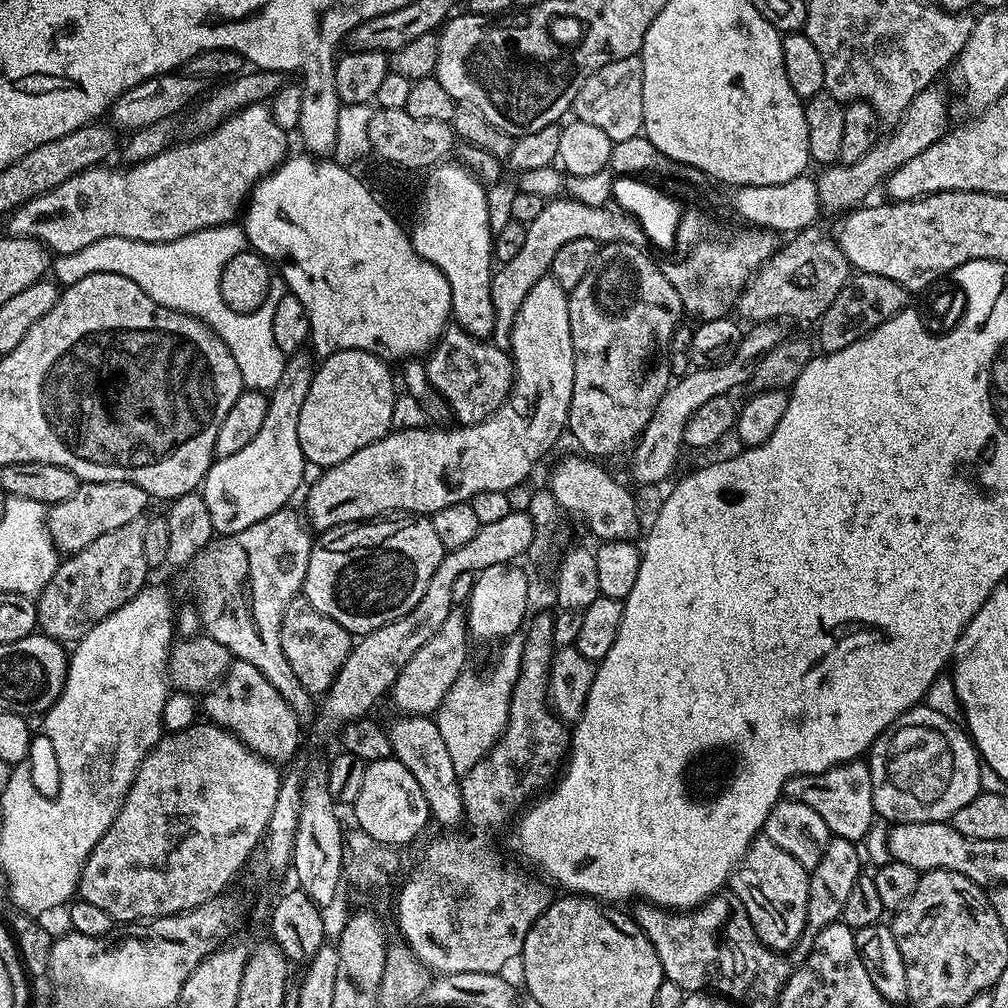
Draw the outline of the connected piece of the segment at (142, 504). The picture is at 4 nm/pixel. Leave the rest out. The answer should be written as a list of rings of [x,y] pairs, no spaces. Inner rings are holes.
[[[90,482],[81,483],[78,491],[70,494],[66,502],[58,502],[48,508],[48,528],[52,532],[52,541],[61,553],[71,554],[90,546],[102,534],[110,534],[110,530],[118,530],[118,526],[126,526],[126,522],[134,522],[134,518],[147,513],[150,497],[142,486],[134,486],[134,482]]]

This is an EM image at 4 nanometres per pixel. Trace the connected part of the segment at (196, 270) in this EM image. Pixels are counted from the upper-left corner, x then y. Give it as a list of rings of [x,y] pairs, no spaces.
[[[236,222],[220,224],[217,228],[203,228],[177,240],[157,244],[117,236],[98,238],[98,242],[82,246],[82,250],[57,255],[51,261],[50,272],[60,286],[82,282],[82,278],[90,278],[90,274],[122,274],[122,278],[130,278],[130,282],[142,286],[154,302],[198,318],[207,328],[214,329],[222,342],[226,342],[230,354],[234,354],[245,389],[268,394],[278,386],[286,361],[286,353],[278,350],[278,341],[274,339],[274,309],[289,291],[284,279],[276,274],[258,310],[239,312],[226,306],[220,285],[222,270],[234,254],[249,247],[247,231],[238,225]]]

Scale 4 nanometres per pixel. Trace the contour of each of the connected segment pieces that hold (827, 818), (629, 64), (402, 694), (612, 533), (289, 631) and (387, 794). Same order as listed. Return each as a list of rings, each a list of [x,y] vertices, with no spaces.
[[[863,759],[851,760],[849,764],[838,764],[817,776],[795,776],[785,784],[783,795],[816,811],[822,822],[826,822],[832,836],[841,836],[853,842],[865,839],[876,816],[870,770]]]
[[[639,55],[611,60],[606,66],[594,70],[594,74],[586,78],[582,90],[578,90],[571,111],[575,119],[590,122],[590,126],[598,126],[598,130],[603,130],[606,138],[610,138],[613,142],[641,135],[644,119],[642,118],[642,62]]]
[[[454,610],[450,618],[442,622],[438,634],[431,636],[422,645],[422,650],[418,650],[418,654],[414,654],[414,658],[410,658],[406,666],[402,666],[402,674],[398,674],[390,693],[390,701],[397,708],[397,713],[406,716],[432,716],[446,698],[455,679],[469,663],[468,642],[470,643],[470,635],[465,613]]]
[[[575,454],[576,456],[568,456],[565,460],[560,460],[556,464],[556,469],[552,472],[552,483],[550,483],[551,492],[556,499],[559,507],[565,513],[576,512],[580,508],[580,512],[584,515],[584,520],[588,523],[588,528],[597,536],[597,541],[606,540],[631,540],[635,541],[641,535],[640,532],[640,512],[636,509],[636,500],[632,497],[632,492],[620,480],[615,480],[606,469],[603,463],[597,462],[595,459],[589,458],[584,454]]]
[[[297,598],[286,606],[286,614],[282,614],[282,654],[294,669],[294,674],[302,686],[313,694],[323,694],[334,682],[338,670],[346,662],[354,643],[353,633],[348,632],[334,618],[326,618],[310,601]]]
[[[395,758],[386,760],[370,760],[365,763],[362,774],[362,790],[358,790],[356,803],[351,805],[350,812],[356,815],[355,827],[365,832],[379,844],[397,846],[408,844],[427,824],[430,824],[430,813],[426,794],[422,794],[422,786],[418,786],[418,778],[402,766]]]

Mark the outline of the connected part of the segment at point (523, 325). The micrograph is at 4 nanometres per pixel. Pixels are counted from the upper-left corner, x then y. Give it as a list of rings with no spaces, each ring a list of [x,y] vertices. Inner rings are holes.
[[[549,274],[538,278],[538,282],[534,282],[530,294],[526,294],[526,299],[523,300],[522,306],[518,310],[518,318],[514,318],[512,347],[510,349],[514,379],[512,388],[508,391],[508,397],[504,400],[504,405],[501,408],[477,424],[455,426],[456,428],[432,428],[432,426],[416,429],[397,428],[383,436],[378,442],[374,442],[370,446],[362,446],[362,450],[358,450],[358,454],[350,454],[350,458],[346,458],[346,462],[338,462],[333,468],[323,469],[319,473],[320,477],[313,482],[312,489],[308,492],[308,512],[306,511],[306,516],[311,527],[316,530],[327,530],[341,526],[351,526],[361,522],[371,522],[385,514],[431,514],[438,510],[446,510],[446,506],[469,503],[472,497],[478,494],[486,494],[487,492],[511,493],[512,488],[518,487],[535,470],[536,463],[559,442],[560,435],[565,435],[568,427],[570,398],[574,394],[574,342],[570,338],[568,293],[565,288],[558,286],[556,279]]]

